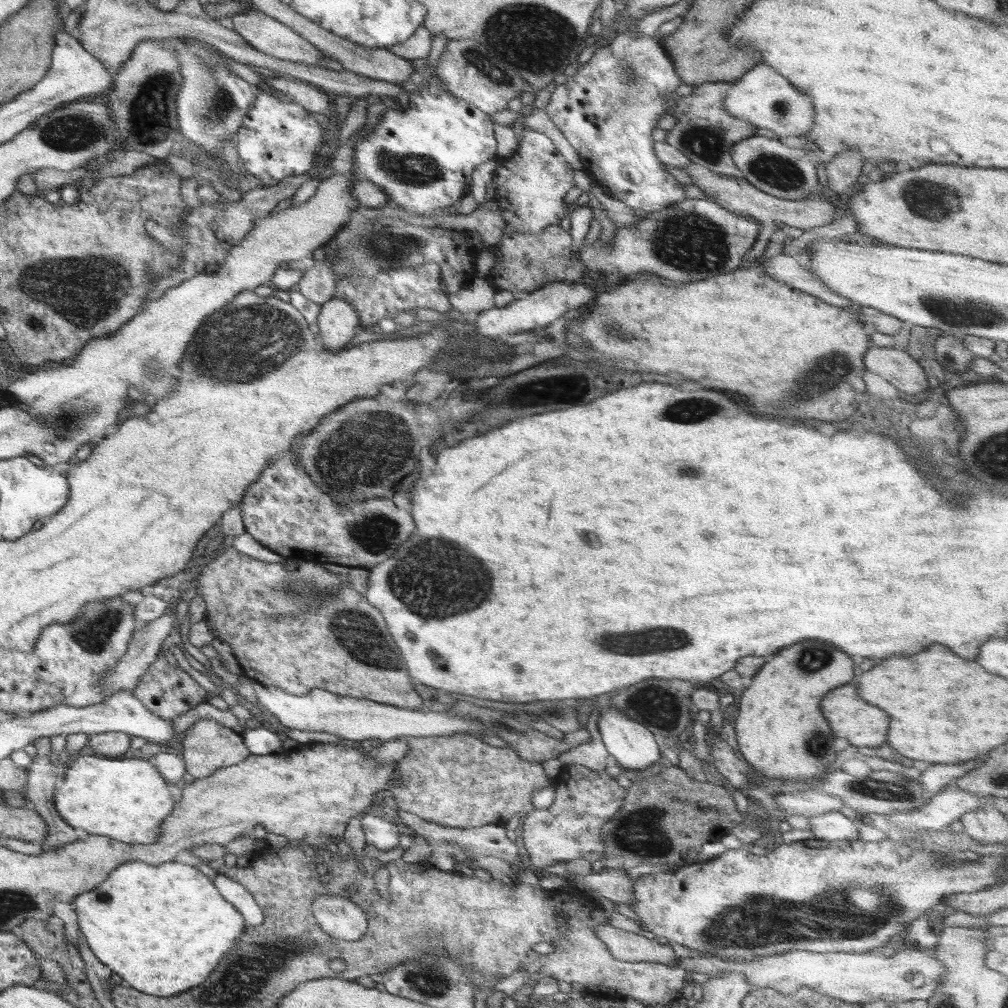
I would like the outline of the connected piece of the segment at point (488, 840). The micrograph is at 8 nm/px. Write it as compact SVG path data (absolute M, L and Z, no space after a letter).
M398 810L397 813L400 822L403 822L402 829L405 824L407 831L426 837L426 842L429 842L433 847L427 859L428 864L442 872L456 873L454 865L461 857L462 850L478 856L493 856L512 865L519 863L518 846L506 837L504 825L486 824L472 828L456 828L424 820L411 812Z

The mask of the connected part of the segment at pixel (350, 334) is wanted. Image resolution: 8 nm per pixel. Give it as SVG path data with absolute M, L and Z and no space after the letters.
M332 297L321 305L317 316L318 338L328 350L339 351L356 341L358 315L344 299Z

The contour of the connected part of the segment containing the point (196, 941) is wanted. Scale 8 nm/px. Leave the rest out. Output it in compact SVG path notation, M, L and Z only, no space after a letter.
M131 861L127 864L117 867L111 872L108 879L94 888L92 891L79 895L74 900L74 910L77 914L78 928L90 950L105 964L111 971L116 972L120 978L123 978L130 984L132 988L150 994L151 996L170 997L180 994L181 992L189 991L191 988L204 983L205 979L212 974L218 967L218 962L224 958L224 954L234 946L234 940L242 934L244 930L244 918L236 911L236 908L228 901L222 898L218 893L218 889L214 887L214 883L210 882L208 878L204 878L204 874L200 874L196 870L196 864L184 865L173 862L166 862L158 866L145 864L139 861Z

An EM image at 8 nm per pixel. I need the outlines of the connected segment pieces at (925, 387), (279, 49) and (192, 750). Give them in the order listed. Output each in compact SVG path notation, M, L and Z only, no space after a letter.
M872 346L865 352L863 356L863 363L865 368L882 376L891 385L894 385L900 394L910 394L910 395L925 395L930 391L930 386L928 379L926 378L926 373L918 362L913 359L903 347L875 347Z
M252 9L246 13L234 14L232 16L232 22L234 23L233 30L239 36L242 36L242 40L248 46L256 48L258 52L297 63L307 63L309 65L319 64L317 66L329 68L334 71L344 70L343 66L336 59L322 54L308 40L302 38L300 34L294 32L288 25L278 22L275 18L265 15L263 12Z
M204 717L196 721L192 726L185 730L182 736L183 761L188 774L196 779L205 779L213 775L214 772L222 767L229 767L233 764L241 763L248 759L250 751L242 742L242 736L232 732L229 727L223 726L215 719Z

